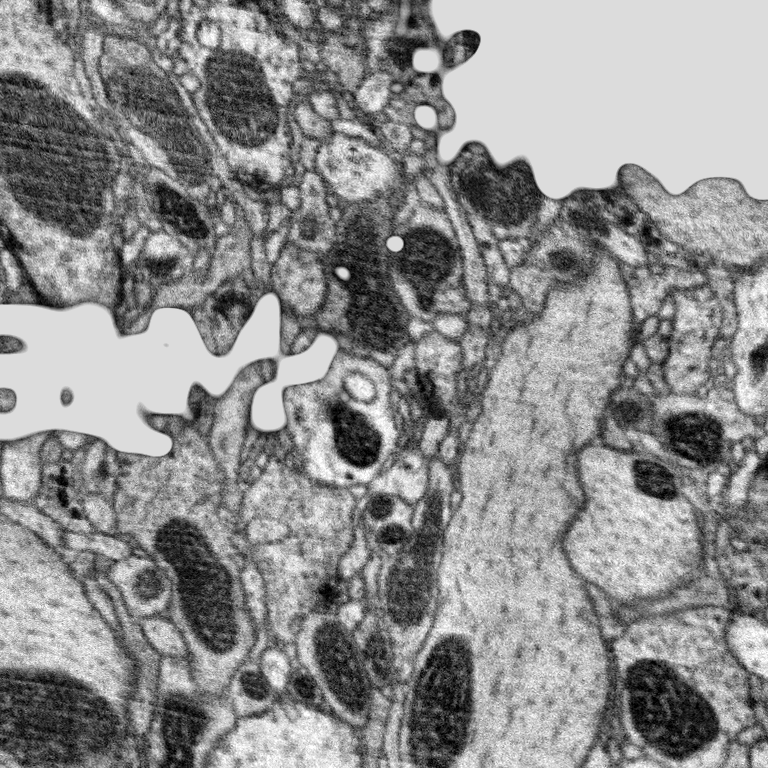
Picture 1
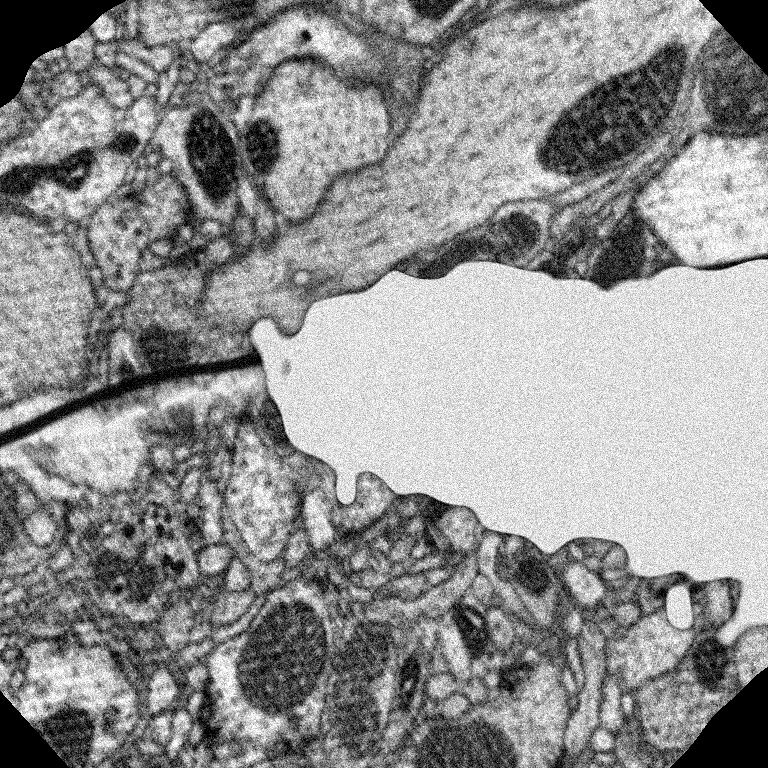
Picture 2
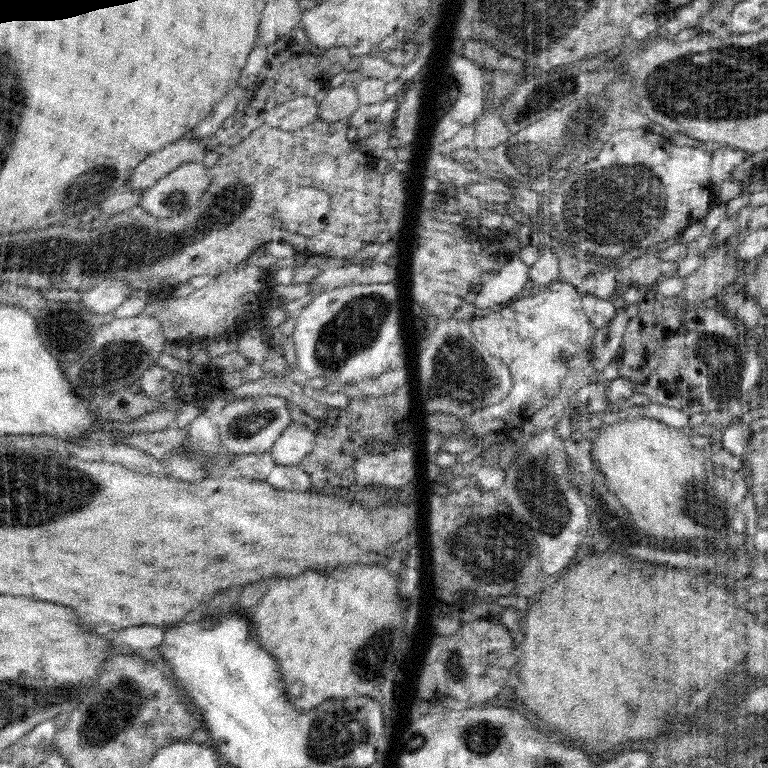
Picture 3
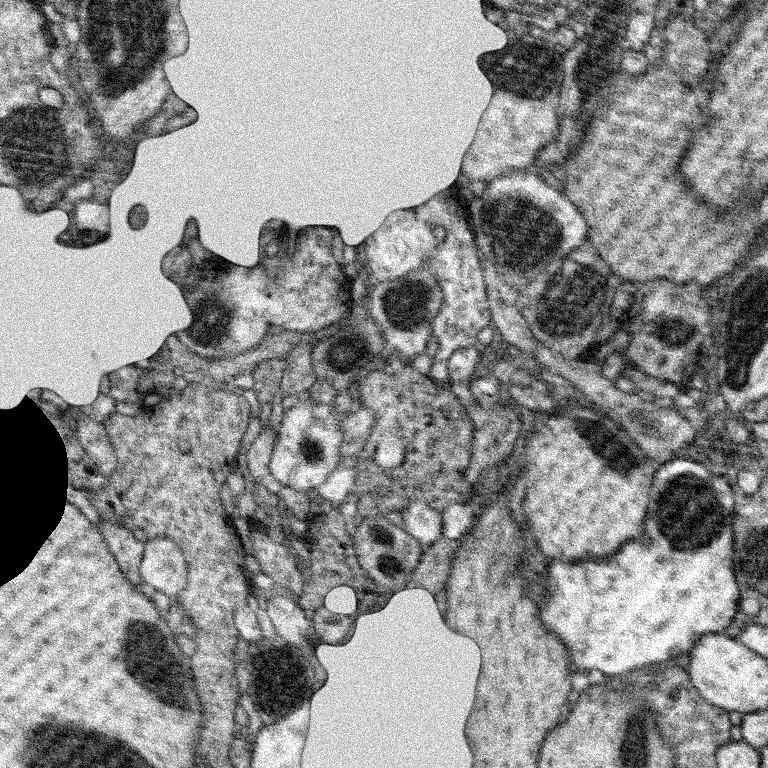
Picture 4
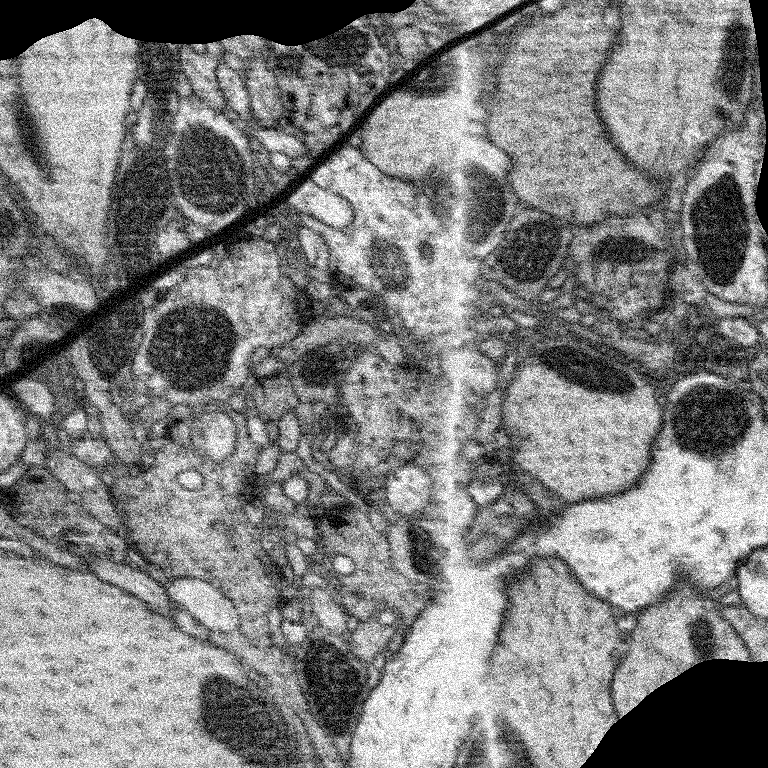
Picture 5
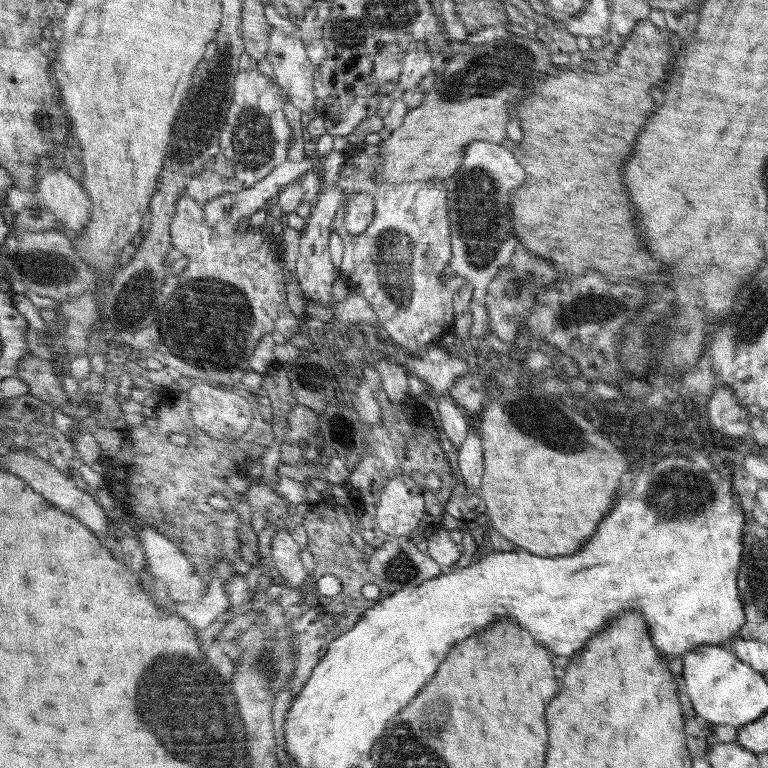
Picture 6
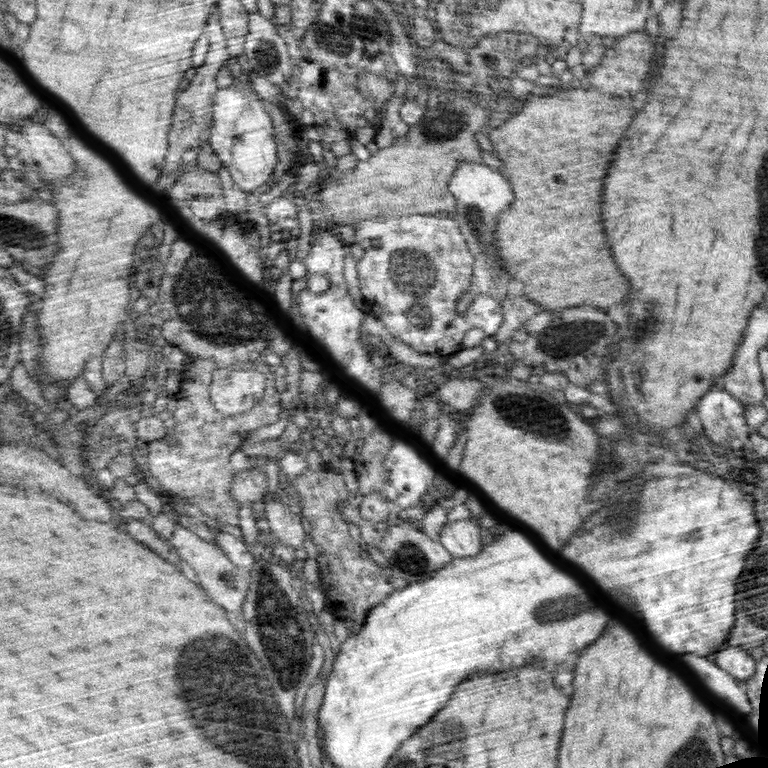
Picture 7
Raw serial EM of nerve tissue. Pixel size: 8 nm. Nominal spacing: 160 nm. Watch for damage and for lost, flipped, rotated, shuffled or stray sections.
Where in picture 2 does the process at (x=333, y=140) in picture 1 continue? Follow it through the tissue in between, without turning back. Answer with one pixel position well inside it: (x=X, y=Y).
(x=263, y=495)

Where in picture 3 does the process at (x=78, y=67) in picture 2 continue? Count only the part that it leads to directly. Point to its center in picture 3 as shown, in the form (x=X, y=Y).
(x=447, y=756)

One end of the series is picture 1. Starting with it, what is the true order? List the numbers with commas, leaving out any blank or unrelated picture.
1, 2, 3, 4, 5, 6, 7

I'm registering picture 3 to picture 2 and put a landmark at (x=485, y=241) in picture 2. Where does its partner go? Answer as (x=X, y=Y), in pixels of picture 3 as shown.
(x=232, y=459)

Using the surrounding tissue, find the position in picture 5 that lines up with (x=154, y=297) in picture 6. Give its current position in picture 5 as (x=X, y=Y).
(x=129, y=328)

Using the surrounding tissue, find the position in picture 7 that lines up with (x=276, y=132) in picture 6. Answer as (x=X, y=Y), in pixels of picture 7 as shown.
(x=267, y=133)

